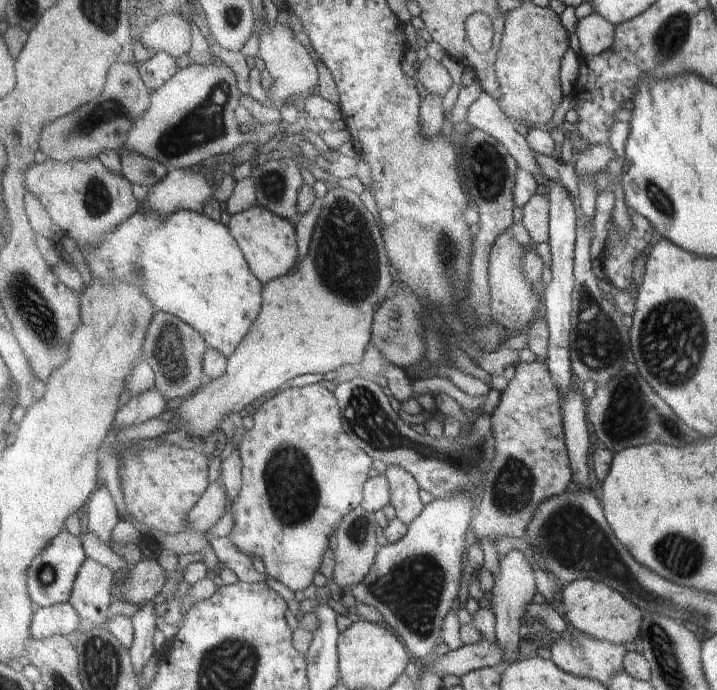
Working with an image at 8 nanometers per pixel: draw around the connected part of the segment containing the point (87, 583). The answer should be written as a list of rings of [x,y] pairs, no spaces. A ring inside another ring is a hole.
[[[92,558],[79,569],[70,603],[86,624],[105,626],[107,610],[111,600],[115,599],[112,590],[114,574],[114,570]]]

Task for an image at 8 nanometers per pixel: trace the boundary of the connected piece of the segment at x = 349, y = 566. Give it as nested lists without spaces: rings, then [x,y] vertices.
[[[363,505],[358,506],[343,519],[342,525],[335,533],[336,542],[336,567],[334,578],[341,588],[352,587],[366,580],[366,576],[375,564],[378,556],[377,545],[377,520],[373,511],[368,511]]]

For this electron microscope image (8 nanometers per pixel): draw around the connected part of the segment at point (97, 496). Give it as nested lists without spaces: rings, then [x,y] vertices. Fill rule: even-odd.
[[[105,483],[102,487],[95,489],[88,502],[89,530],[94,532],[103,542],[109,544],[117,522],[122,519],[116,500]]]

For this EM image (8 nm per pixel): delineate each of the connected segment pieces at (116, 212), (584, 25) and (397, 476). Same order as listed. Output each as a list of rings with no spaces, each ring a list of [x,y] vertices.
[[[99,157],[73,159],[61,162],[48,158],[44,163],[35,163],[27,171],[28,188],[47,207],[50,217],[64,230],[64,242],[75,242],[81,250],[87,245],[96,245],[107,231],[112,231],[120,222],[127,220],[141,209],[141,203],[133,196],[132,182],[122,173],[109,170]]]
[[[595,12],[581,19],[576,32],[581,52],[597,56],[609,50],[615,44],[616,28],[607,18]]]
[[[390,464],[385,470],[385,477],[390,484],[390,504],[396,508],[397,518],[405,521],[408,526],[423,512],[424,505],[419,498],[419,483],[415,477],[402,466]]]

